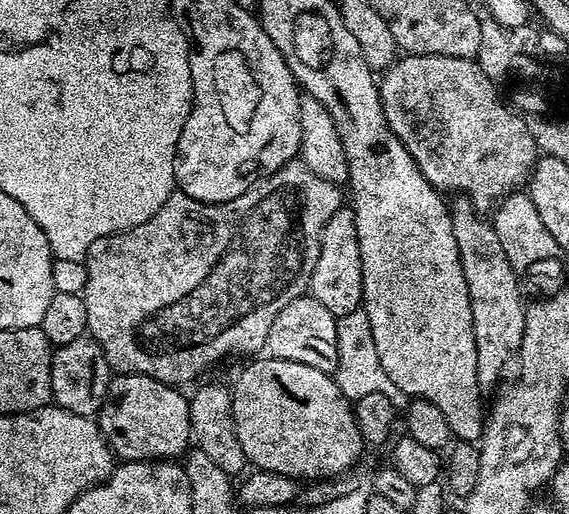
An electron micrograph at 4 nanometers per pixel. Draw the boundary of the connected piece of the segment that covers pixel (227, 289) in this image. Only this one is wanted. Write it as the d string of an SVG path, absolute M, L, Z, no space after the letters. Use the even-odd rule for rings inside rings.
M294 158L288 164L284 164L277 172L270 172L254 180L246 192L239 194L239 198L228 200L222 204L199 203L198 200L191 198L187 193L175 190L167 198L167 202L163 202L163 206L159 206L159 210L155 210L155 214L151 214L151 218L147 218L147 222L139 222L139 226L129 228L126 232L116 232L113 236L104 236L95 242L91 242L91 246L83 258L87 266L87 286L83 293L87 306L87 332L88 335L99 342L110 369L121 374L149 376L152 380L158 380L164 384L188 385L191 370L171 370L169 368L171 362L177 360L177 354L171 354L171 352L175 352L181 344L193 342L195 338L203 336L203 332L209 336L209 334L221 330L233 318L237 318L239 314L243 314L245 310L249 310L257 304L287 306L291 302L295 302L300 296L306 295L309 279L321 249L320 243L317 243L317 233L325 229L331 214L335 214L343 207L341 192L342 189L338 185L327 182L319 174L312 172L306 166L304 160ZM293 240L297 240L297 244L305 244L305 240L314 240L314 243L311 248L285 248L285 244L293 244Z

